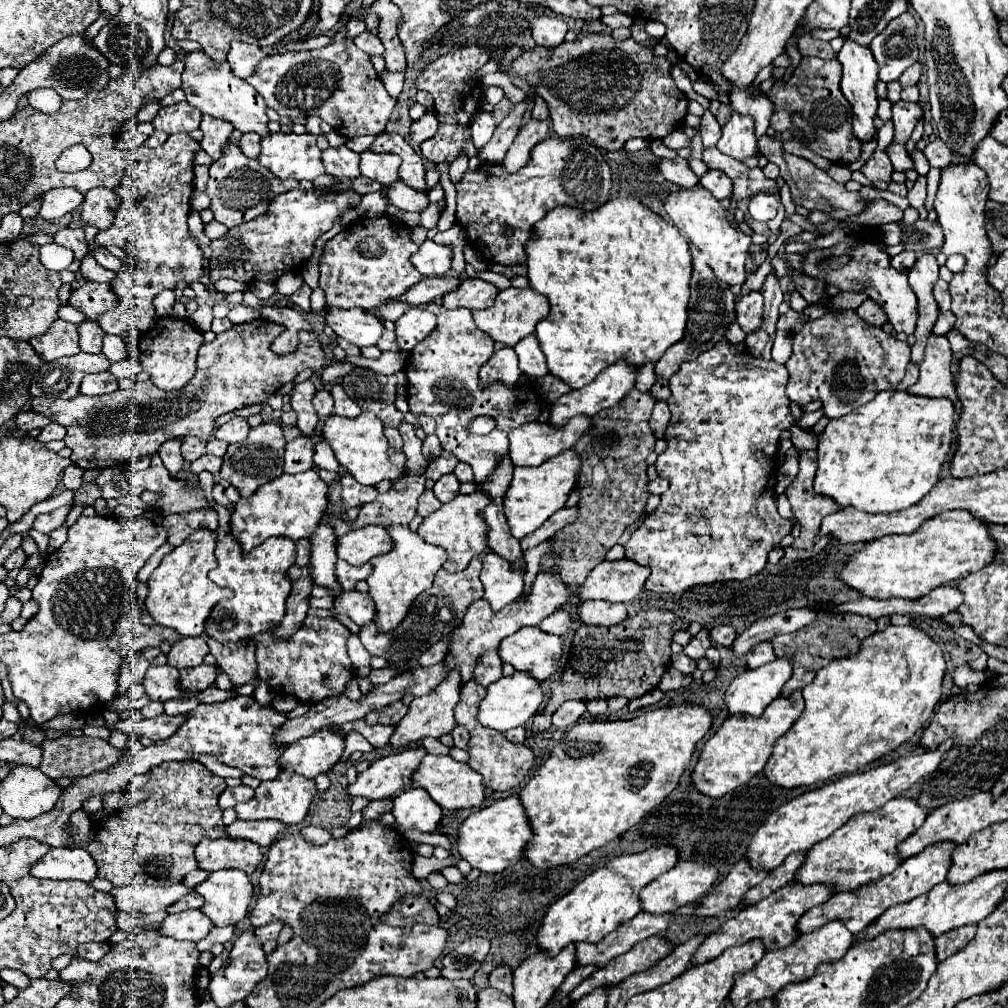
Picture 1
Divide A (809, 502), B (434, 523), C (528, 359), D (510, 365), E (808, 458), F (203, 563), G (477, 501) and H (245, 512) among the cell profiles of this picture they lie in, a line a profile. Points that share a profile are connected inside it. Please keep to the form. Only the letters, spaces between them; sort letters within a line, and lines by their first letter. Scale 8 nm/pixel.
A E
B G
C
D
F
H

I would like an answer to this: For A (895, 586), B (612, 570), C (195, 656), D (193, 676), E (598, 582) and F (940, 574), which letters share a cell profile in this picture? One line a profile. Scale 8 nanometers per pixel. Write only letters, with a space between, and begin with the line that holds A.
A F
B E
C
D

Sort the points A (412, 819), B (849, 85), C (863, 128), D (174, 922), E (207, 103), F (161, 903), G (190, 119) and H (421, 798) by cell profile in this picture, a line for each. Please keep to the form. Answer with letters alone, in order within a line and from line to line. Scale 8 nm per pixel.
A H
B C
D
E
F
G

